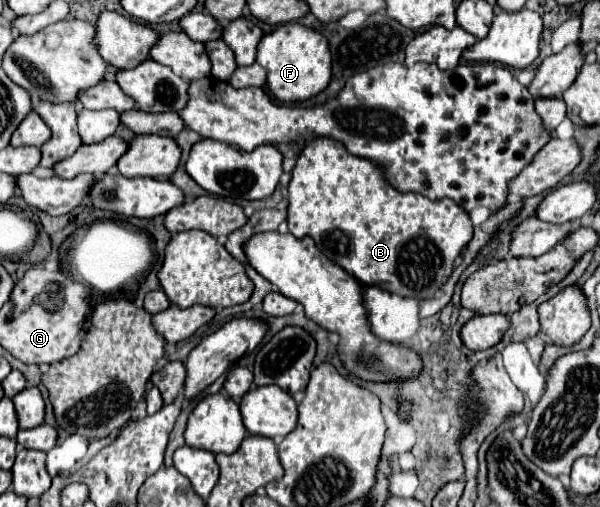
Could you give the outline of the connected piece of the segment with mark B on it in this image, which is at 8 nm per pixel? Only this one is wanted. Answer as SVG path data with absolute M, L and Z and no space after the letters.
M309 140L299 152L289 182L289 232L295 238L311 236L317 248L345 272L359 278L365 286L379 284L379 288L409 296L409 298L435 298L439 288L453 272L453 260L473 236L473 224L467 212L453 204L453 200L429 200L419 192L397 192L385 184L385 176L357 156L349 156L337 140Z

